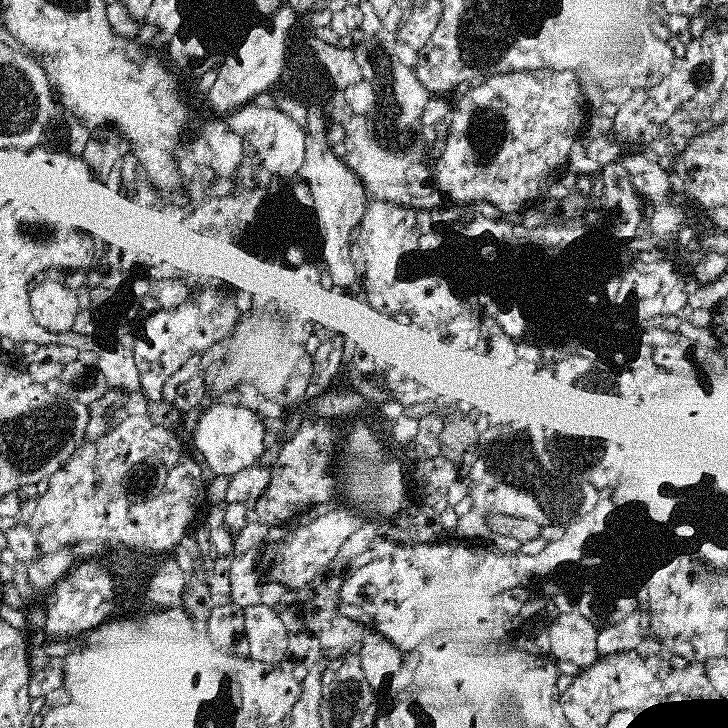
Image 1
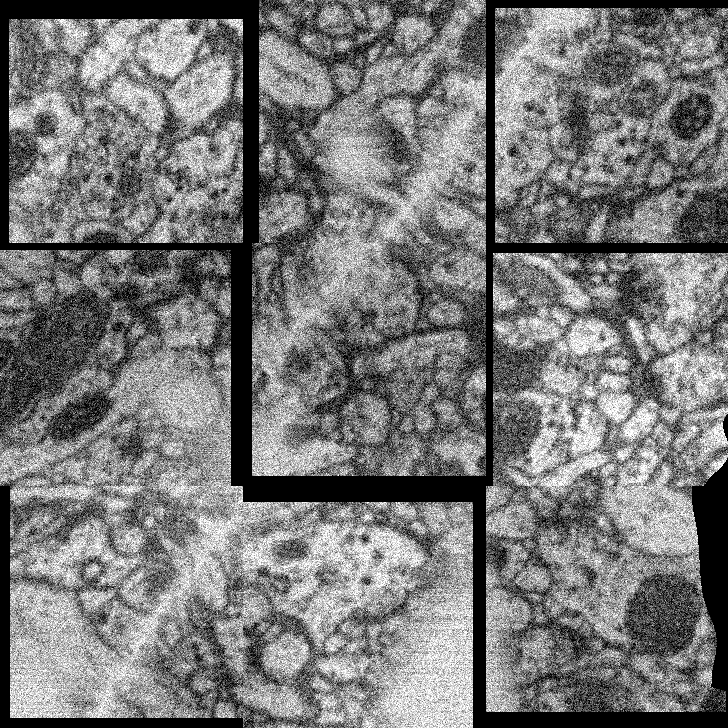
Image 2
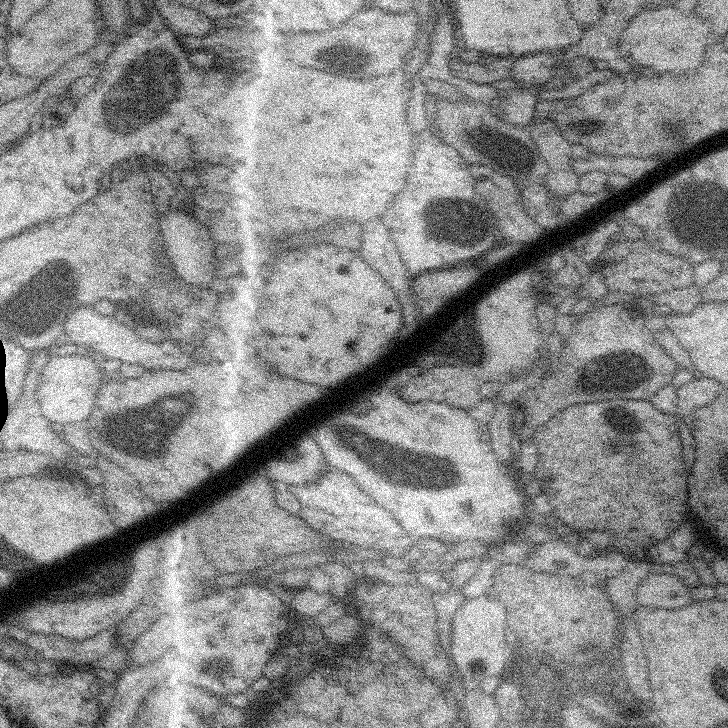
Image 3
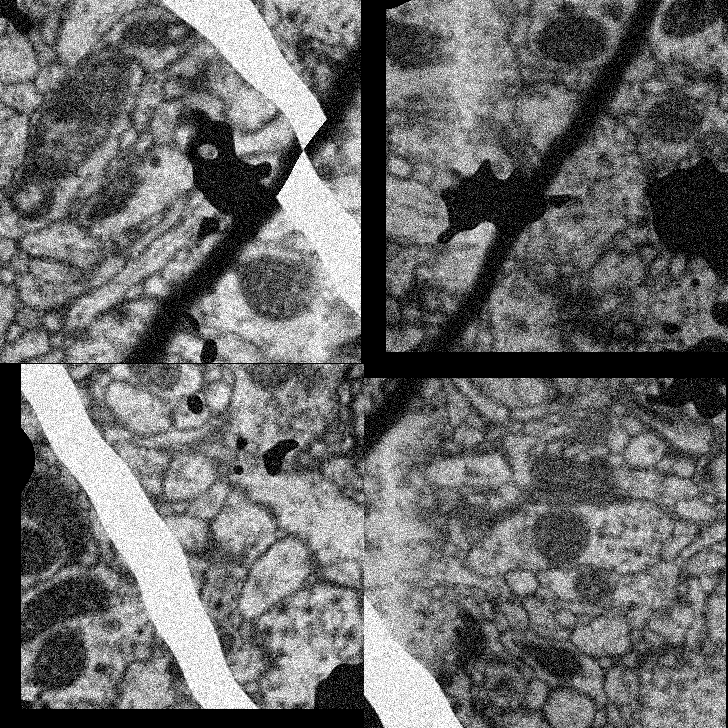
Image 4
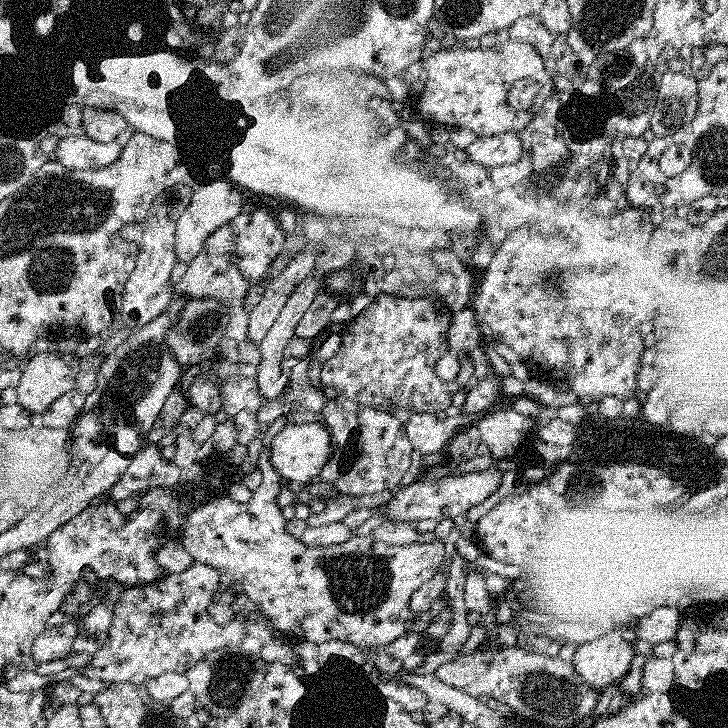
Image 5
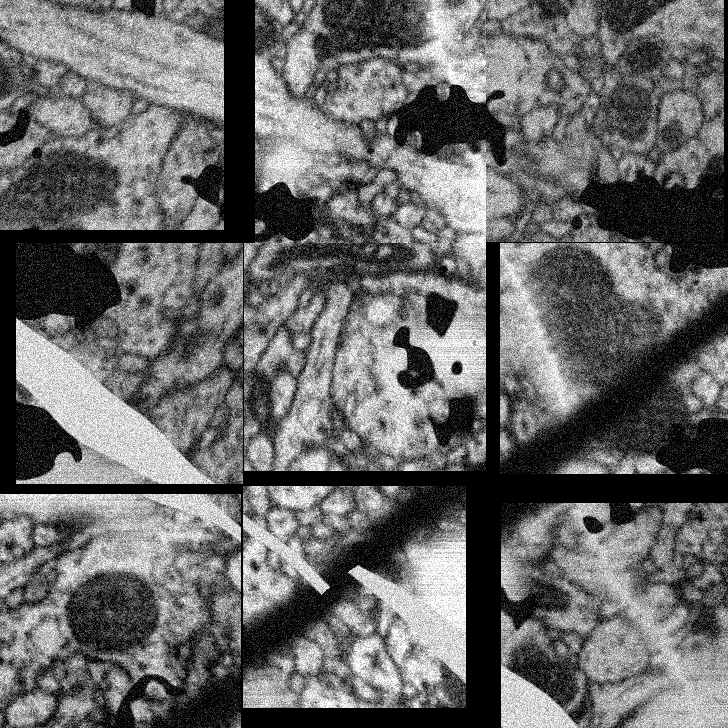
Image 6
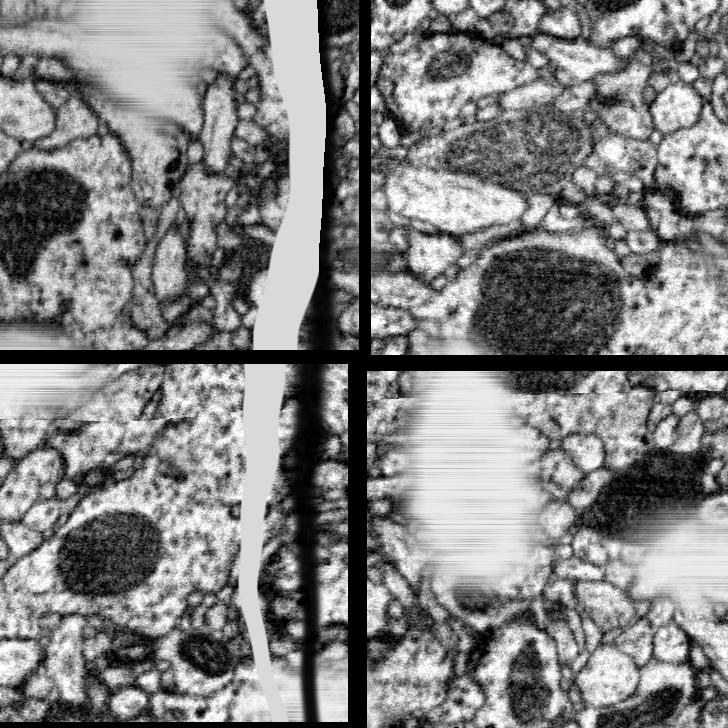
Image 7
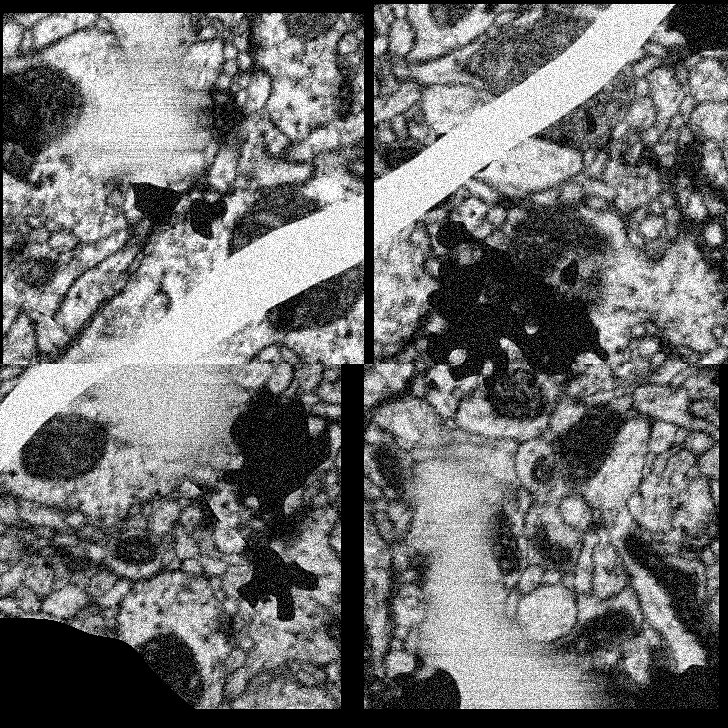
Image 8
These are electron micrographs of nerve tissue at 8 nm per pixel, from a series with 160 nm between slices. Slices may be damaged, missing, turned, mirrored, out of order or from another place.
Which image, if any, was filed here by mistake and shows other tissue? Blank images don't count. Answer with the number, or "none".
3

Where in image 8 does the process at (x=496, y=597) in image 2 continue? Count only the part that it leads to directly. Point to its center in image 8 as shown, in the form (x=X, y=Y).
(x=549, y=612)

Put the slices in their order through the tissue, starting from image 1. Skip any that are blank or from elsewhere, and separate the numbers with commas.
1, 2, 4, 5, 6, 7, 8

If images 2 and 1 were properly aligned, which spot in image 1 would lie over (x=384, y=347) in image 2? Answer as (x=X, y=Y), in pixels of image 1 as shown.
(x=433, y=414)

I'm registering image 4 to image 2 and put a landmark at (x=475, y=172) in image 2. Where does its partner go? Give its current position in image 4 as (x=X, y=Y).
(x=527, y=246)

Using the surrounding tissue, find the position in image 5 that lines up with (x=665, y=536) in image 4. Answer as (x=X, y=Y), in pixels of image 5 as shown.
(x=690, y=469)

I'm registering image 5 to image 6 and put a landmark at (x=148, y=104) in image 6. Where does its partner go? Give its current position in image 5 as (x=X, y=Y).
(x=133, y=142)

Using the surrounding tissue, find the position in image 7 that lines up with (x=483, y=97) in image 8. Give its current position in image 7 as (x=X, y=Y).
(x=469, y=185)

